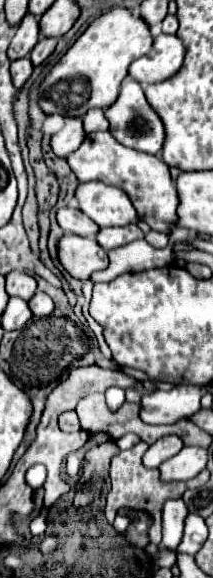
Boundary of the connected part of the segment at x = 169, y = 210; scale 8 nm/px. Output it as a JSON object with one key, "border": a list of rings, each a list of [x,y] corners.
{"border":[[[93,132],[87,134],[83,144],[67,156],[67,162],[79,182],[99,180],[103,184],[117,186],[125,190],[143,222],[151,226],[151,230],[171,234],[177,228],[177,206],[179,206],[179,194],[177,188],[171,182],[169,168],[163,164],[159,156],[151,156],[145,152],[135,152],[123,144],[119,144],[109,132]]]}

